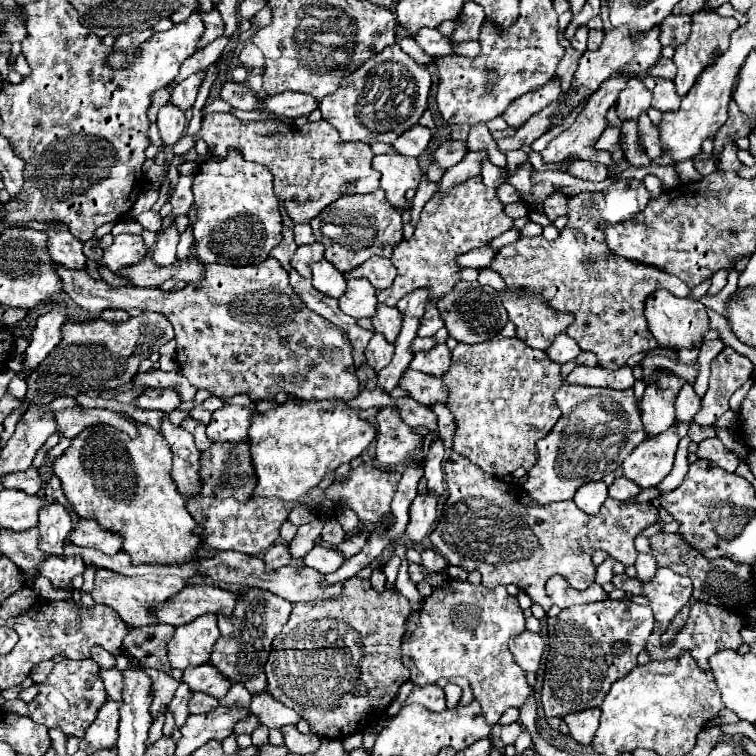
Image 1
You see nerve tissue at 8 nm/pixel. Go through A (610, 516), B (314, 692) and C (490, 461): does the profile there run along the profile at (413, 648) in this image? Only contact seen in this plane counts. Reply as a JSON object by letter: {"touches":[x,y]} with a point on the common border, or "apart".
{"A":{"touches":[493,588]},"B":{"touches":[403,662]},"C":"apart"}

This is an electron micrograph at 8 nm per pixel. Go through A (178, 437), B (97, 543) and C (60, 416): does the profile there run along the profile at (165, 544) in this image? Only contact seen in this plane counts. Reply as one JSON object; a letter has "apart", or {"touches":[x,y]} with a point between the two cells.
{"A":{"touches":[172,465]},"B":{"touches":[106,528]},"C":{"touches":[113,427]}}

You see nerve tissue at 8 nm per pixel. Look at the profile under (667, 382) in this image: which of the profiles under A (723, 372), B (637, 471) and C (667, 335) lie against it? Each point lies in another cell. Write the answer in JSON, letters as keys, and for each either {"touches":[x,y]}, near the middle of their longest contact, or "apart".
{"A":"apart","B":{"touches":[661,433]},"C":"apart"}

